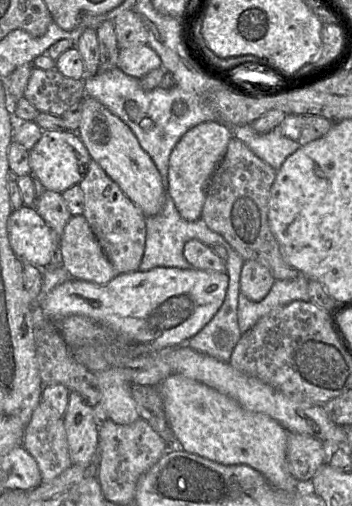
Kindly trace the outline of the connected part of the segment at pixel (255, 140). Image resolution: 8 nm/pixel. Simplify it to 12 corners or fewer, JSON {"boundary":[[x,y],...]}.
{"boundary":[[251,124],[230,128],[277,171],[301,146],[280,125],[265,134]]}

